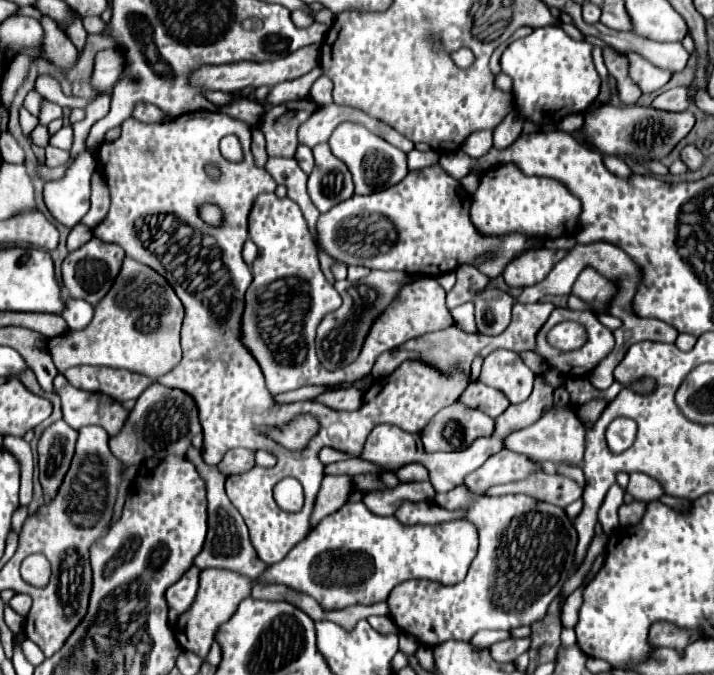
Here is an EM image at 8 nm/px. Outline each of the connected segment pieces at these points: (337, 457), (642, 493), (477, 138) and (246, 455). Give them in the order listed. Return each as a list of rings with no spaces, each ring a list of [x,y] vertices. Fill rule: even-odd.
[[[325,447],[321,449],[319,453],[319,459],[323,465],[329,465],[329,463],[335,463],[335,461],[343,461],[343,459],[351,459],[347,453],[341,453],[337,449],[331,449],[331,447]]]
[[[629,473],[627,493],[631,493],[635,499],[641,499],[641,501],[655,501],[663,495],[659,483],[643,473]]]
[[[489,129],[485,131],[477,131],[473,135],[469,135],[465,139],[465,143],[461,145],[461,149],[467,153],[467,155],[485,155],[493,145],[493,133]]]
[[[231,449],[225,453],[223,461],[217,465],[217,469],[223,475],[231,475],[231,473],[247,473],[251,471],[255,465],[255,453],[249,449]]]

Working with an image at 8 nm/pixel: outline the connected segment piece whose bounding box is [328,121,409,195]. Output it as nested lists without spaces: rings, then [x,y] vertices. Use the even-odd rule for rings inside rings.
[[[343,121],[334,130],[328,143],[331,145],[333,155],[337,155],[349,167],[357,195],[369,195],[393,187],[409,173],[407,155],[397,147],[393,147],[391,143],[387,143],[385,139],[371,133],[367,127],[361,127],[359,123]]]

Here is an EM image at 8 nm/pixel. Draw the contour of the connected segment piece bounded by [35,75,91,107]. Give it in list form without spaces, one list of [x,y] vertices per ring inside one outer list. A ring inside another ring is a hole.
[[[39,75],[37,81],[35,81],[35,91],[41,97],[45,97],[45,99],[61,105],[61,107],[85,107],[91,101],[91,99],[79,99],[79,97],[77,99],[75,97],[65,97],[59,81],[53,79],[51,75]]]

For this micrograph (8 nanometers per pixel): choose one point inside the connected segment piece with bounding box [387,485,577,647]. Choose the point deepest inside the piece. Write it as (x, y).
(526, 548)

